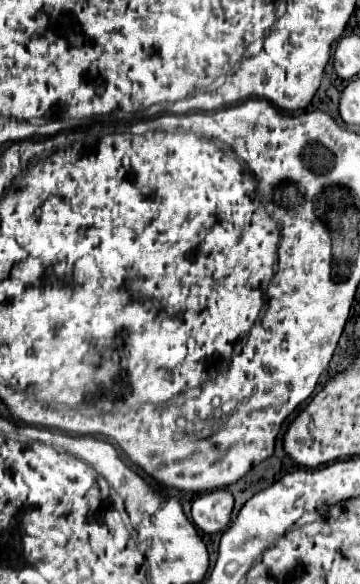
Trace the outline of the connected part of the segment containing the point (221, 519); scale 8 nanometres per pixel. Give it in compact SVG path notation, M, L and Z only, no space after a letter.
M210 490L198 496L192 504L192 520L208 534L222 532L232 520L234 496L228 490Z

